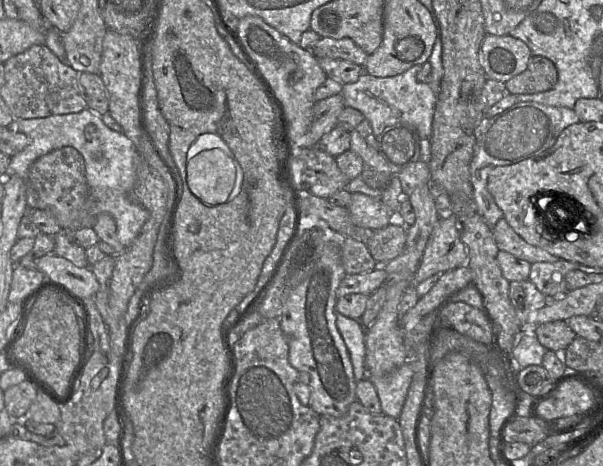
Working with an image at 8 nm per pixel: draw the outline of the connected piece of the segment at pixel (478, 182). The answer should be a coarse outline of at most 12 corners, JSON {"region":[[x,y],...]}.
{"region":[[517,102],[476,127],[477,212],[503,213],[488,175],[543,153],[580,122],[573,109]]}

